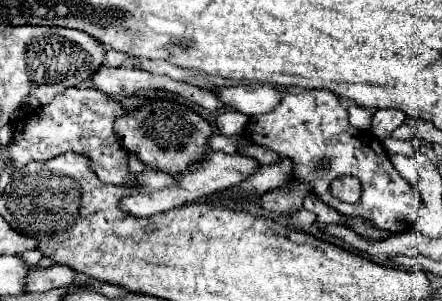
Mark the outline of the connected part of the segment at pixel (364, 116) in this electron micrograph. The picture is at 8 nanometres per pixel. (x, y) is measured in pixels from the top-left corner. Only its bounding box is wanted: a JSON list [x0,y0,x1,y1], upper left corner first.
[348,105,372,129]

